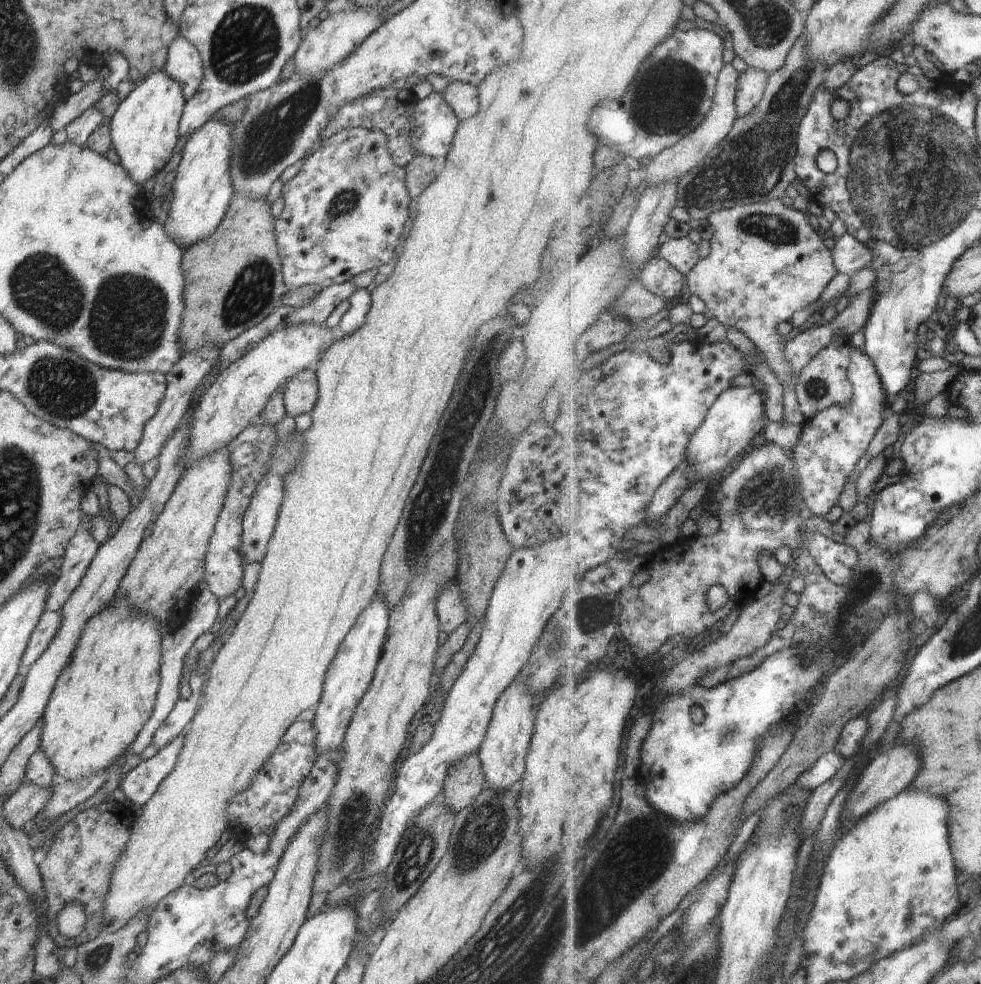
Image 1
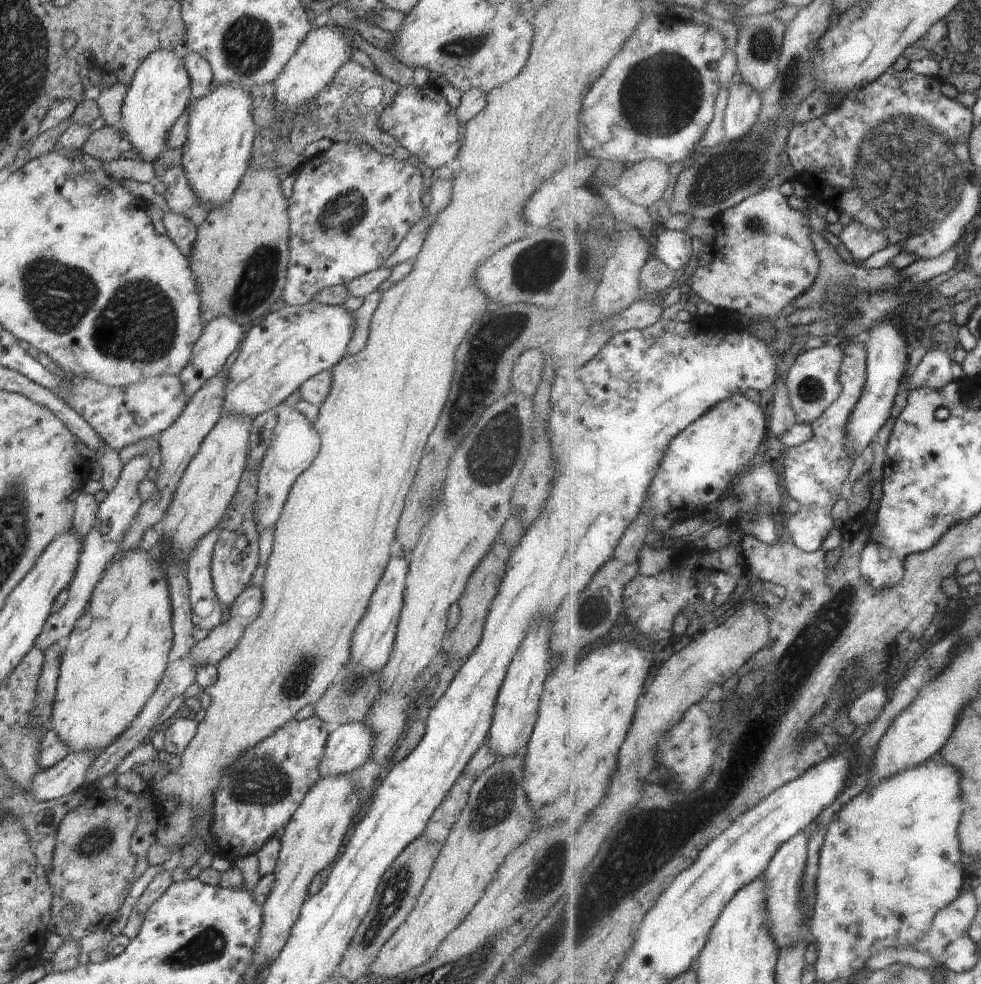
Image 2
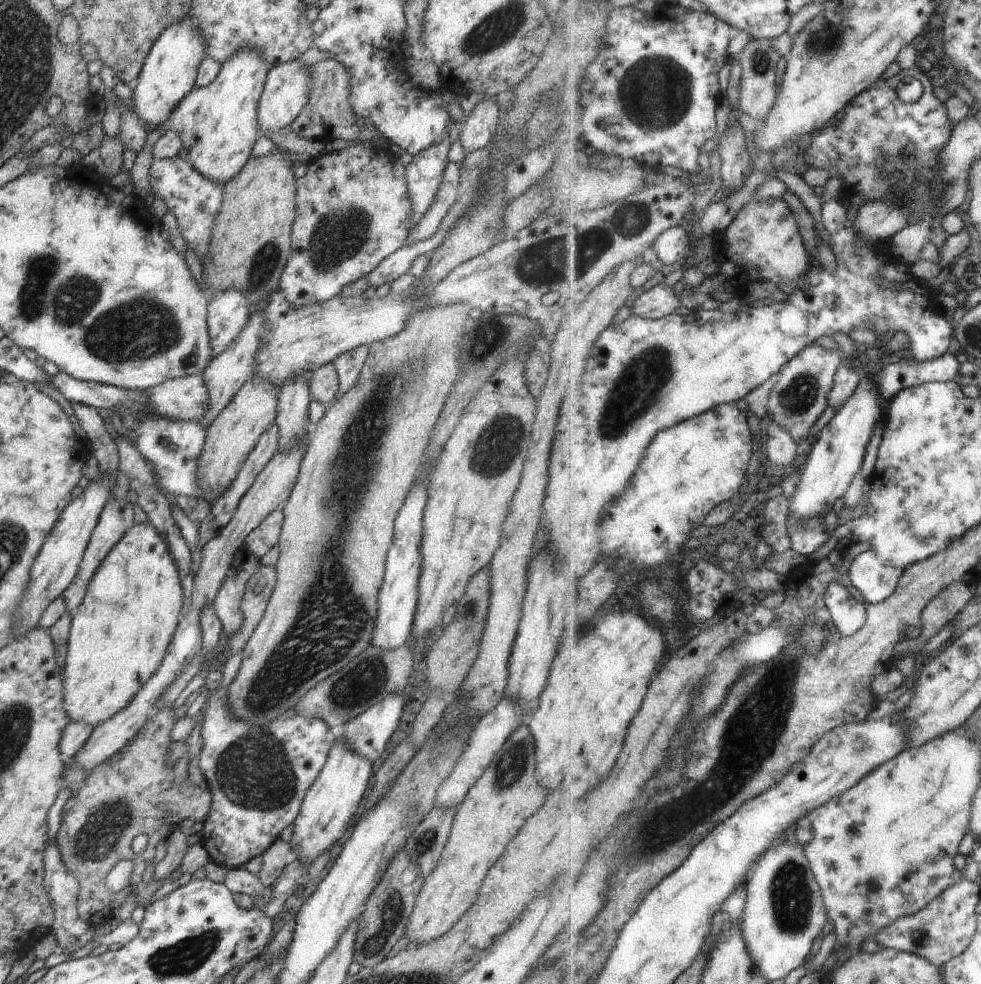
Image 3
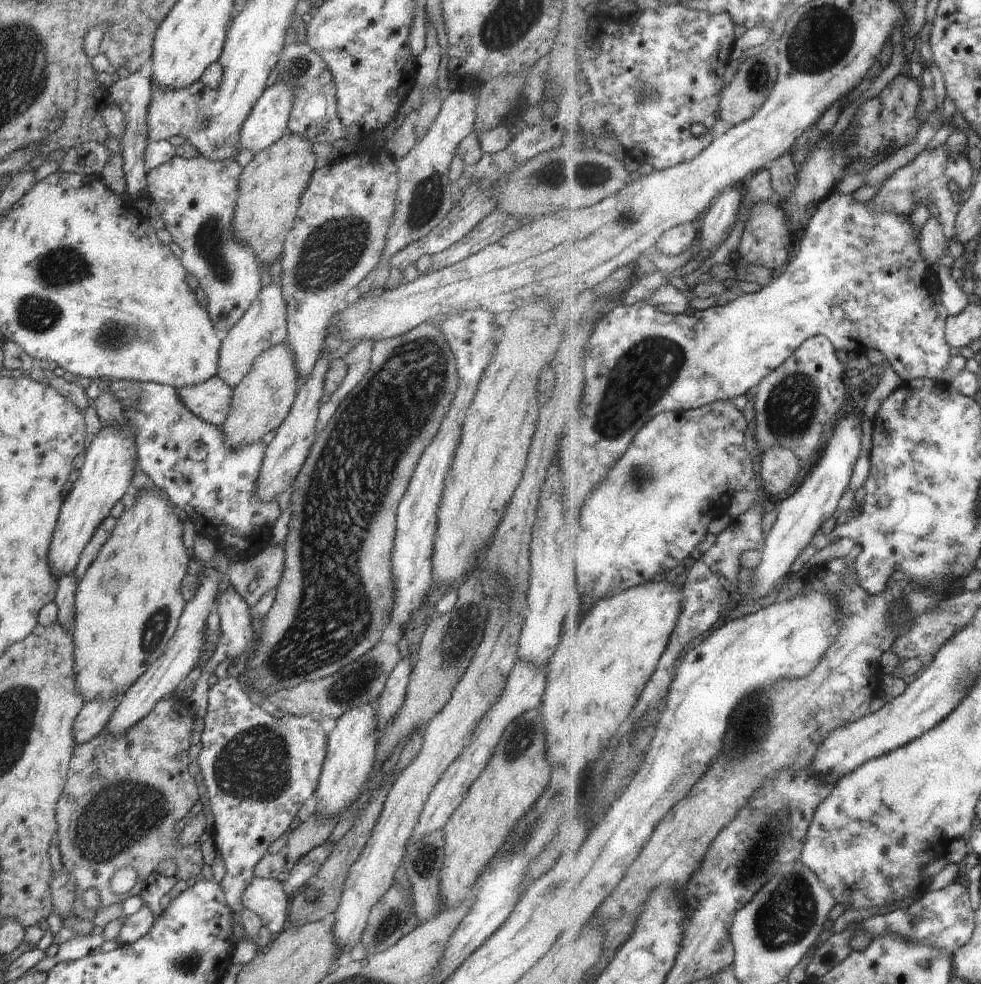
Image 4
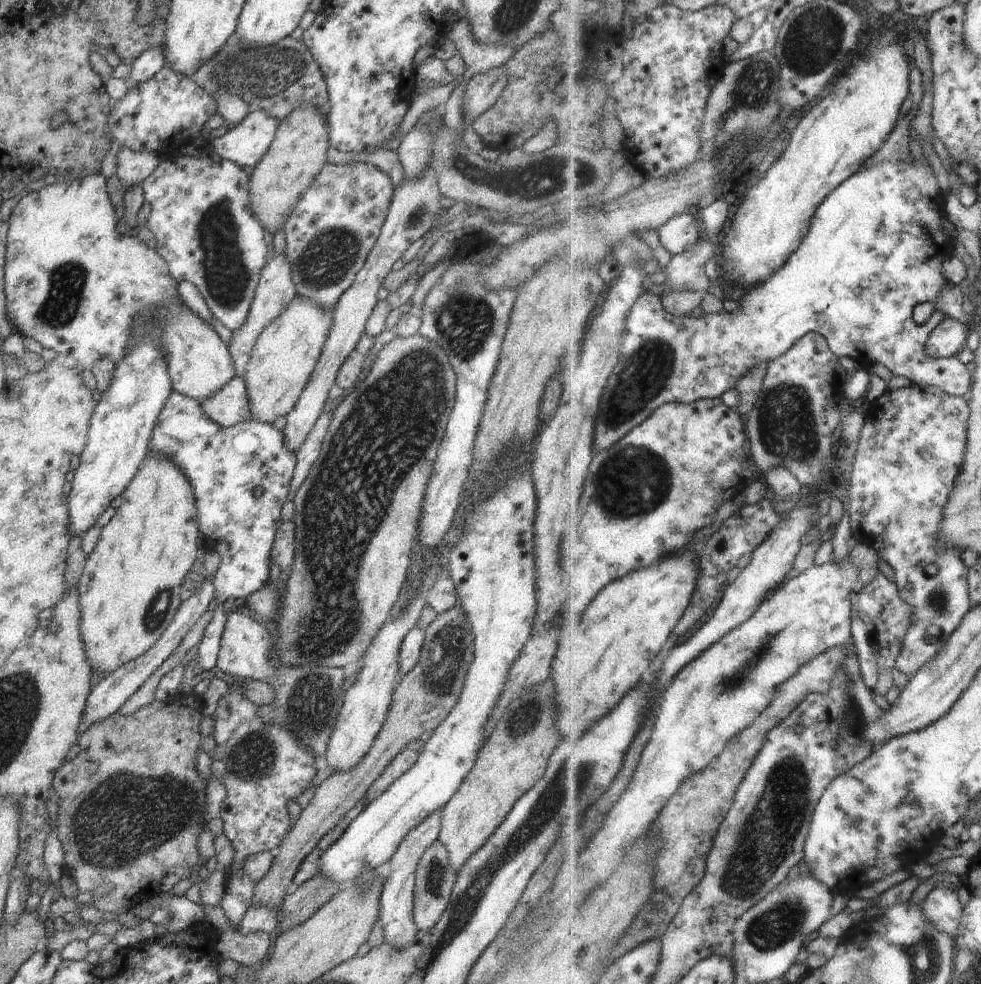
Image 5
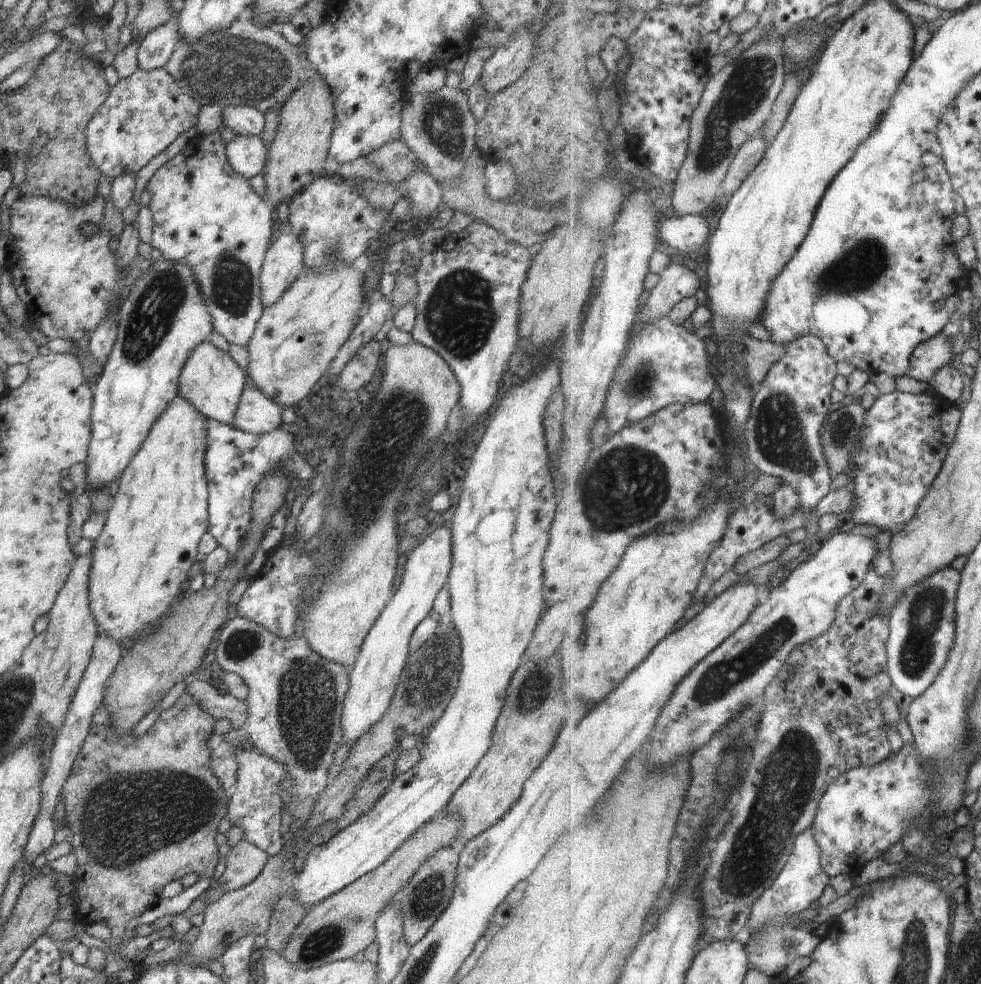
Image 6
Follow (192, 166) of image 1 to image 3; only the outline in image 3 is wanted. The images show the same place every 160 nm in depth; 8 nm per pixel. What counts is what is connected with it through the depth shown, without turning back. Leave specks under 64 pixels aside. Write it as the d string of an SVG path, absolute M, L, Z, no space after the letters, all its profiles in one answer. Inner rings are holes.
M238 51L221 64L214 82L205 87L195 86L162 125L165 131L174 131L180 137L184 150L188 150L188 162L204 178L226 184L248 162L252 147L260 137L257 106L269 70L256 51Z

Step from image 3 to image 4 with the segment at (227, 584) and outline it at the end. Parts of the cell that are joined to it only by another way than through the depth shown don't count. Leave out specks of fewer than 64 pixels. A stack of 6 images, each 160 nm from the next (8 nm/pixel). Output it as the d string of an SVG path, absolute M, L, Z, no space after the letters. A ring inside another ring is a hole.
M229 587L218 598L217 612L220 617L220 637L215 651L205 664L206 670L214 673L218 664L226 658L233 660L256 646L257 636L252 630L249 606L244 599Z

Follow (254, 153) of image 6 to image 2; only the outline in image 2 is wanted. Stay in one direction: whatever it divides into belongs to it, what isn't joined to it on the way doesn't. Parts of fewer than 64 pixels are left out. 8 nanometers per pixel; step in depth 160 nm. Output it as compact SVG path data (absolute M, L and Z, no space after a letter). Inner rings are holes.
M325 27L313 28L292 55L284 70L276 77L273 82L275 88L275 108L291 110L300 103L310 102L316 98L319 92L324 90L327 84L332 82L336 72L348 61L352 60L352 41L344 33Z

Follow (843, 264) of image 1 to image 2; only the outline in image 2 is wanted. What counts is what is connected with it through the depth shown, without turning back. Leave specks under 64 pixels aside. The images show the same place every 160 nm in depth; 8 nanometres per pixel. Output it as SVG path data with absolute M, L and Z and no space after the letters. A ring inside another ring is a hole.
M852 220L839 237L858 264L864 264L873 254L887 249L891 244L882 233L856 220Z

